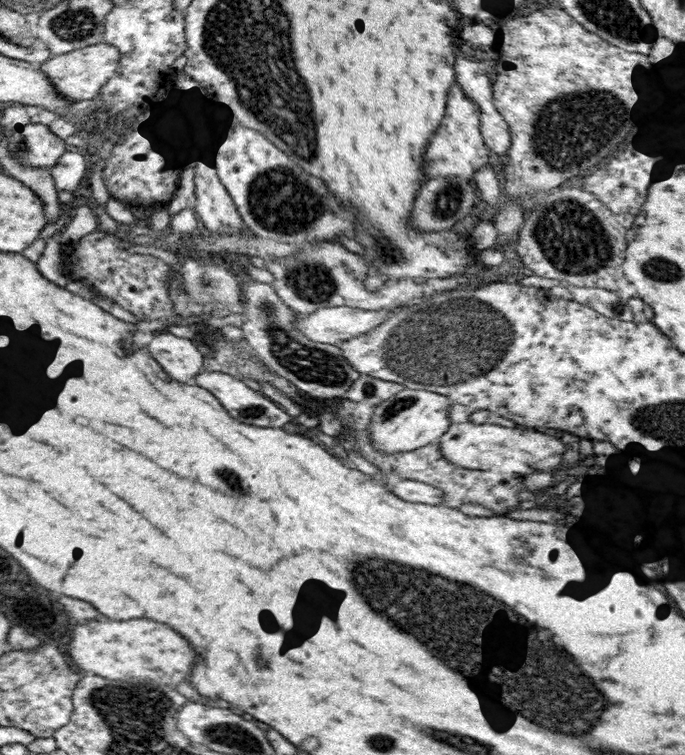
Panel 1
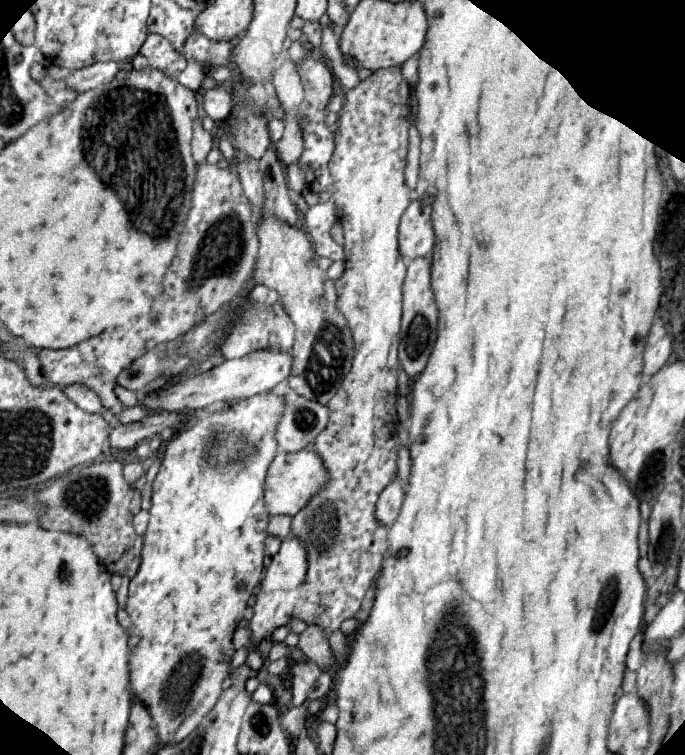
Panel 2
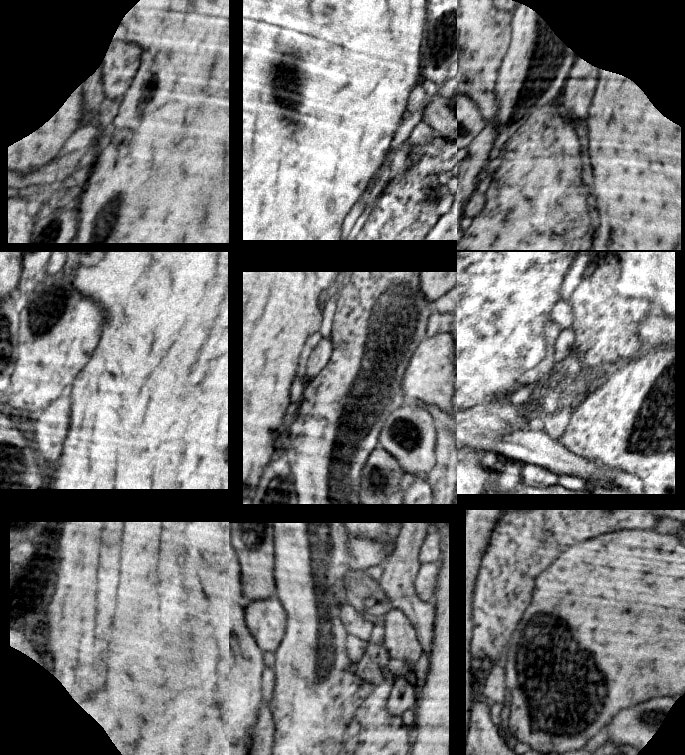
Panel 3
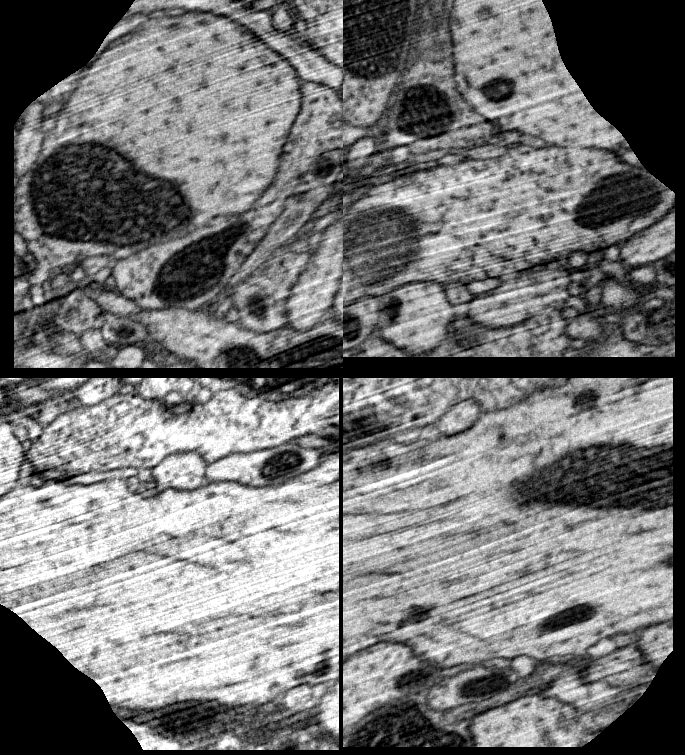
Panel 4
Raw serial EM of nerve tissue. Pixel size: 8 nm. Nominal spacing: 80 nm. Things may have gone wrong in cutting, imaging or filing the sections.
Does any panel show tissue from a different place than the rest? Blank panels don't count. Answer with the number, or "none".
none

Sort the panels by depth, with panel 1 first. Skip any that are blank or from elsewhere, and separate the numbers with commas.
1, 4, 2, 3

